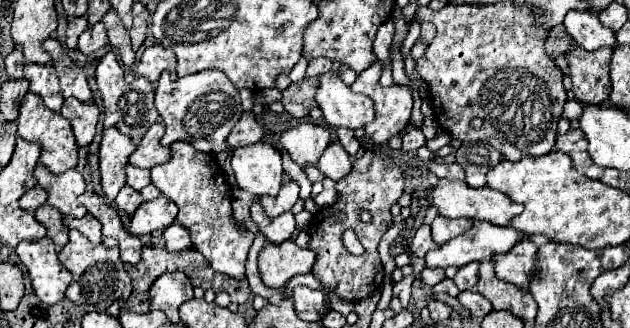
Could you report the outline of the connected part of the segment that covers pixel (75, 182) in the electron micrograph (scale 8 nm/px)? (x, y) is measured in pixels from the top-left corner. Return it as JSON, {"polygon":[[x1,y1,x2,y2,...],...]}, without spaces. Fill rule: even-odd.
{"polygon":[[39,162,35,168,35,178,39,186,49,192,47,202,55,206,61,214,71,214,75,218,85,216,85,206,77,202,77,196,85,192,85,178,77,170,67,170,57,176]]}

